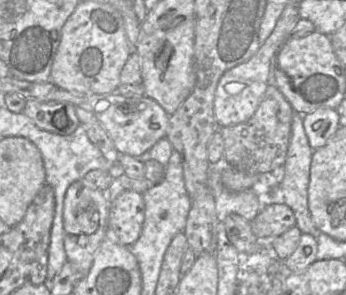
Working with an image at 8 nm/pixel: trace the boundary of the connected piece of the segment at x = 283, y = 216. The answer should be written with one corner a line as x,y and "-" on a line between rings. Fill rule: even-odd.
269,204
260,208
250,221
253,234
257,238
274,238
296,225
294,212
284,204

